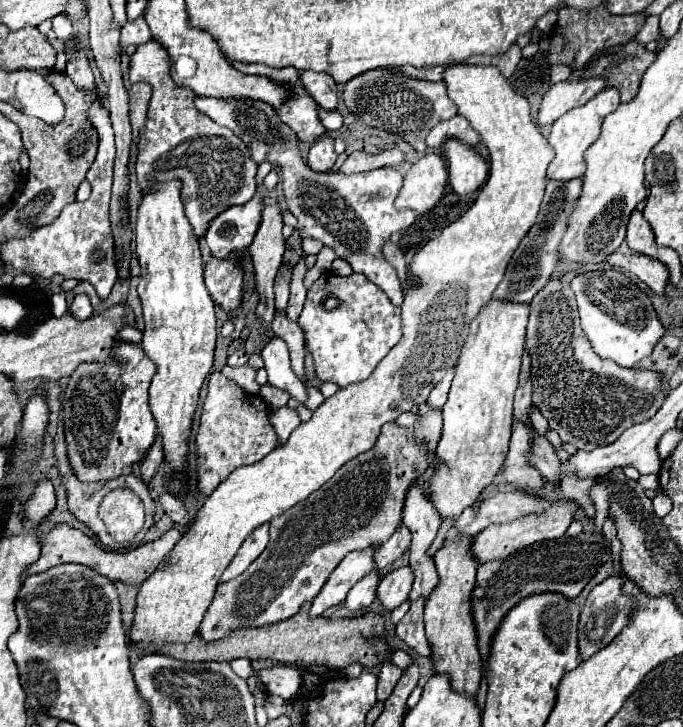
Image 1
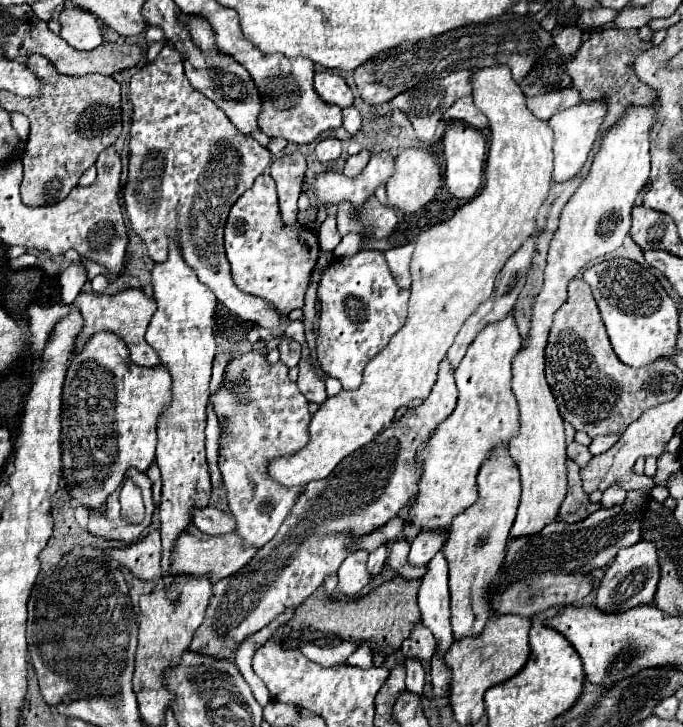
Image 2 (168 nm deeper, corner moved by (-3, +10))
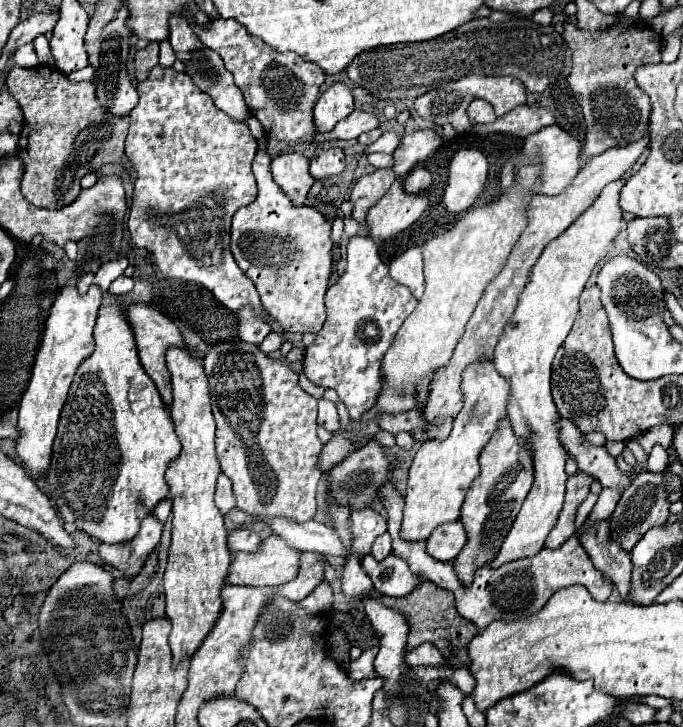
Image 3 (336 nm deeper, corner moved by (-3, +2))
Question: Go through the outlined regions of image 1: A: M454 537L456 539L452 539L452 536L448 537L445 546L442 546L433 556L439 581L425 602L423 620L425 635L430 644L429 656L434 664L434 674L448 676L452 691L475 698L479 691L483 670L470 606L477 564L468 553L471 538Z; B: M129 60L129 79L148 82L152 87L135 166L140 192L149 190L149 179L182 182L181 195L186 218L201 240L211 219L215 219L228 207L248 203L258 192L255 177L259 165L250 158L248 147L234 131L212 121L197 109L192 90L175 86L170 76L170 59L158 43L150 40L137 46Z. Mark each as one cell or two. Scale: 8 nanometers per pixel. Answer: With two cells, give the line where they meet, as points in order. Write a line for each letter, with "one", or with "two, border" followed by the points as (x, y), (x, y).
A: one
B: one

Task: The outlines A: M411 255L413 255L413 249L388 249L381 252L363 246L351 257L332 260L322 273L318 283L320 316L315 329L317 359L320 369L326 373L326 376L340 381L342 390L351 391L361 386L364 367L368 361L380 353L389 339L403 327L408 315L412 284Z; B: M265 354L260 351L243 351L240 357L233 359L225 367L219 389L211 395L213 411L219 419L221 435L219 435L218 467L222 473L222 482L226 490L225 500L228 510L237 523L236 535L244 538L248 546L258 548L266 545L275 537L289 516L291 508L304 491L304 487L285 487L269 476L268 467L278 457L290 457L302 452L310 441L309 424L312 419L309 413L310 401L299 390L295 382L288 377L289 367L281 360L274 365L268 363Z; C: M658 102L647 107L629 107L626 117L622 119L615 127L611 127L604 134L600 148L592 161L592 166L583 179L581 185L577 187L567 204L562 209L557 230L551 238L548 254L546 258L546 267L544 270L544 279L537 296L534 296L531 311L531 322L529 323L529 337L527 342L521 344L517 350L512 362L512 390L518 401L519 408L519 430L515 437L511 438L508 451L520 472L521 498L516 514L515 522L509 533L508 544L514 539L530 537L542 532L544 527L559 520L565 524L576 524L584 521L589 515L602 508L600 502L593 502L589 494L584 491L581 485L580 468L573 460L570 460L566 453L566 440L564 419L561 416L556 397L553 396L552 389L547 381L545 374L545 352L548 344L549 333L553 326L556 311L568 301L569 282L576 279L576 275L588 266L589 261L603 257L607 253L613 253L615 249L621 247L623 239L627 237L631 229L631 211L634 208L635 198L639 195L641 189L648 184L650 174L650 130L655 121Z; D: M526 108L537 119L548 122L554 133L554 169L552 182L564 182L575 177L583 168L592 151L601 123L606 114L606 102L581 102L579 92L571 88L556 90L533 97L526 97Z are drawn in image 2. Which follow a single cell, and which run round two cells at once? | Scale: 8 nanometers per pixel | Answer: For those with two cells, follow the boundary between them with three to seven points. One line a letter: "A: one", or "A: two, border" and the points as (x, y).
A: two, border (384, 252), (383, 256), (395, 281), (403, 288), (409, 290)
B: one
C: two, border (569, 459), (565, 464), (567, 490), (560, 504), (557, 519)
D: two, border (580, 102), (557, 111), (548, 121)

